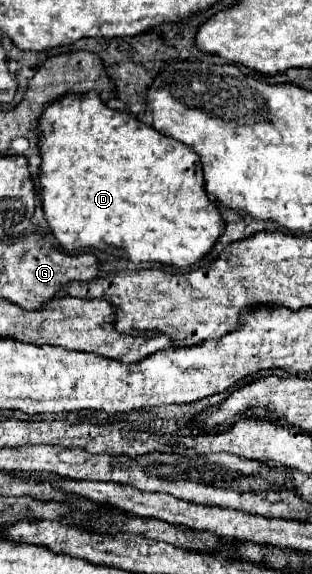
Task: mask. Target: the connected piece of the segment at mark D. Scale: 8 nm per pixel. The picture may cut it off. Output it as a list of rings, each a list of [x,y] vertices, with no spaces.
[[[97,93],[67,95],[67,97],[61,97],[59,101],[51,103],[41,117],[39,129],[41,129],[39,149],[41,149],[41,157],[43,157],[39,185],[41,185],[41,197],[43,197],[43,211],[45,211],[47,223],[49,223],[51,231],[53,231],[53,235],[59,241],[63,251],[73,253],[79,249],[93,247],[93,249],[99,249],[105,253],[115,253],[115,251],[123,249],[123,255],[133,263],[161,263],[161,265],[171,265],[171,267],[181,269],[181,267],[189,267],[189,265],[201,261],[207,253],[211,253],[217,239],[225,233],[225,221],[223,221],[217,205],[207,197],[205,183],[203,183],[203,171],[201,171],[197,153],[187,149],[183,143],[179,143],[171,137],[165,137],[159,131],[155,131],[153,127],[141,123],[137,117],[133,117],[125,111],[109,109]]]

